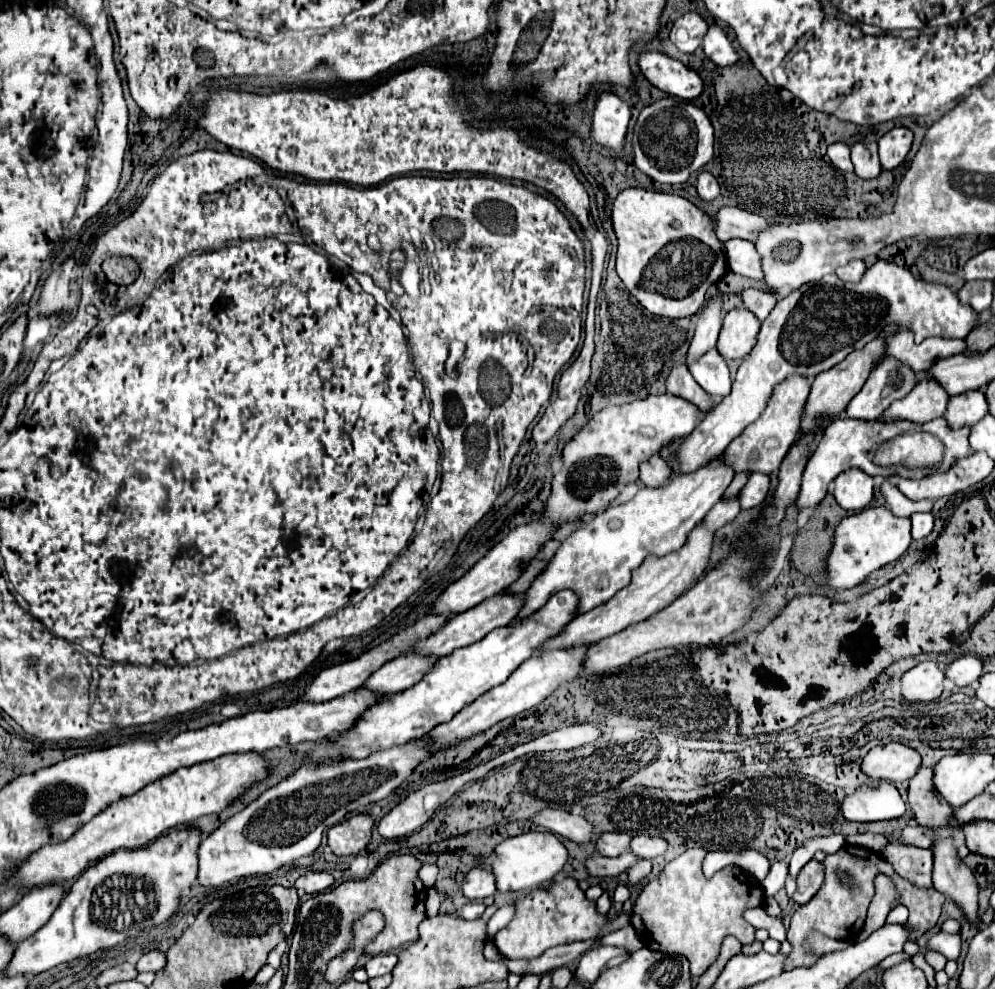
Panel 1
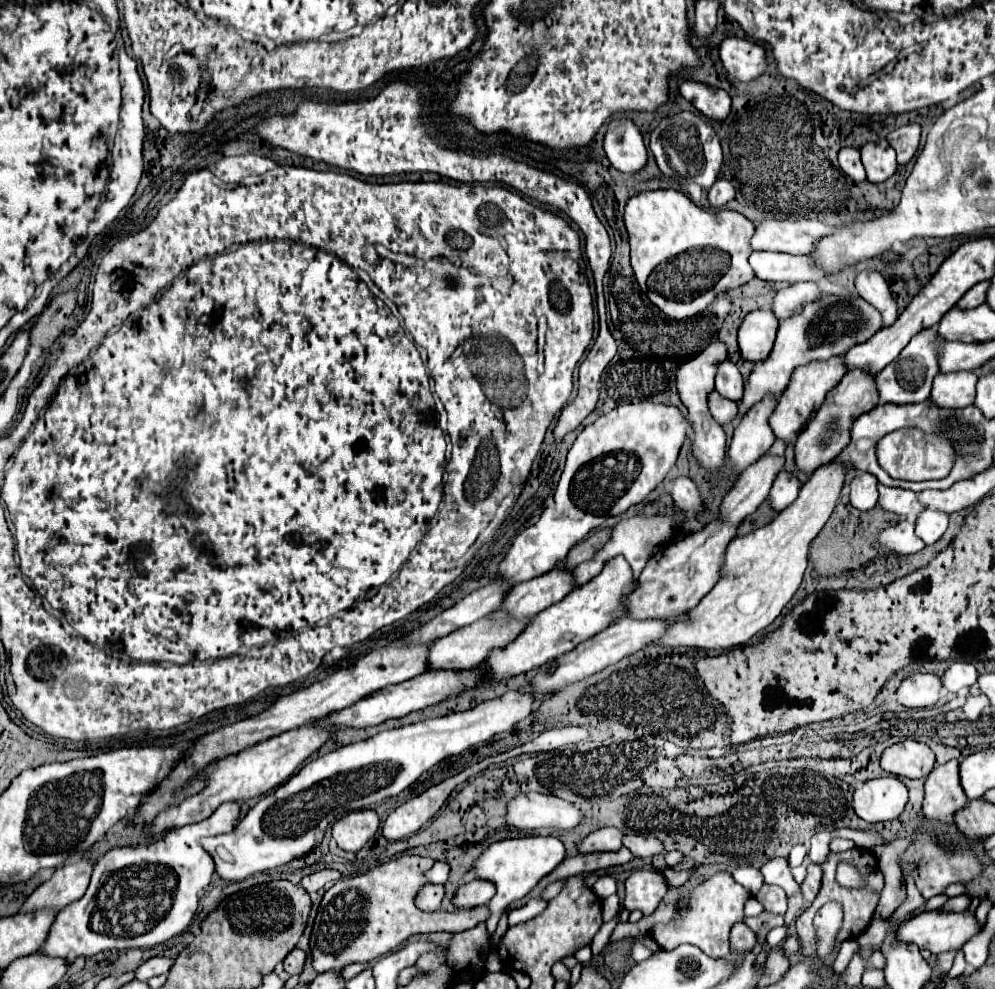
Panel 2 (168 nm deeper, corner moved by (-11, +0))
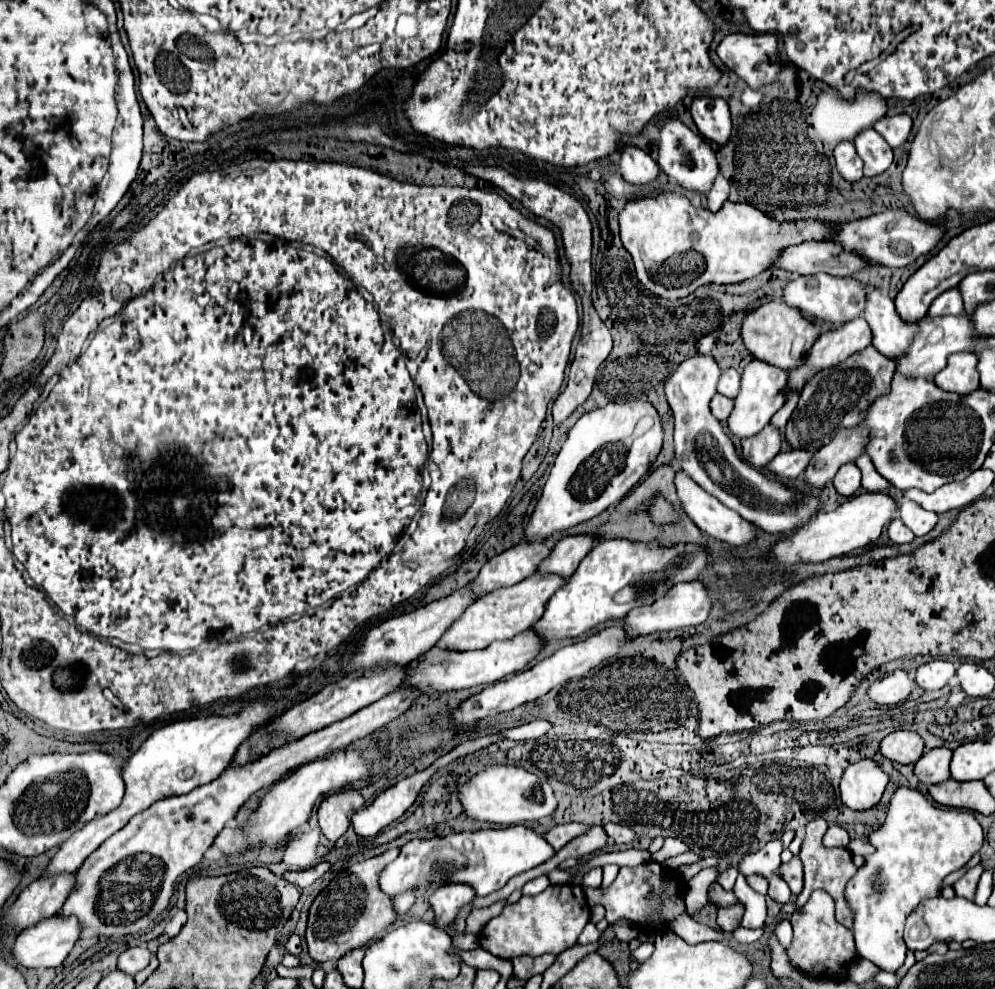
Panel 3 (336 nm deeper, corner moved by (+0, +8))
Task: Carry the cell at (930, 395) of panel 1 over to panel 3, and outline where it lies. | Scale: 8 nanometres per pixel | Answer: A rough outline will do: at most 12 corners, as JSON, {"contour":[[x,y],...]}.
{"contour":[[949,356],[935,384],[969,394],[979,388],[977,356]]}

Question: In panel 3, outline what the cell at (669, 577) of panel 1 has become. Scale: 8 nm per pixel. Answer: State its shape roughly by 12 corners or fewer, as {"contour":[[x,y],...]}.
{"contour":[[773,424],[743,440],[743,458],[765,468],[781,448]]}

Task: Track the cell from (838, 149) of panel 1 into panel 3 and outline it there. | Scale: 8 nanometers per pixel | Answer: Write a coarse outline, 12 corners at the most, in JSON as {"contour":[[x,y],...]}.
{"contour":[[841,142],[835,152],[839,174],[857,182],[863,160],[853,142]]}

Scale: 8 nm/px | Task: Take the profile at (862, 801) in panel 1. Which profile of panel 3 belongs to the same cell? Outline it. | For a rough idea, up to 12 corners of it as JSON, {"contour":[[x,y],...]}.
{"contour":[[875,760],[845,768],[841,800],[869,810],[881,800],[889,776]]}

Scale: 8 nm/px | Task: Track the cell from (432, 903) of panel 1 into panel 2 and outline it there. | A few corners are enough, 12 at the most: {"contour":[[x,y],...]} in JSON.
{"contour":[[426,884],[416,896],[420,910],[432,912],[444,900],[444,886]]}

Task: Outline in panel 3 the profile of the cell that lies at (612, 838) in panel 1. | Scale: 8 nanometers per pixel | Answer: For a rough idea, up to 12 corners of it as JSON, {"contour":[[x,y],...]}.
{"contour":[[559,824],[543,838],[555,848],[587,832],[587,824]]}

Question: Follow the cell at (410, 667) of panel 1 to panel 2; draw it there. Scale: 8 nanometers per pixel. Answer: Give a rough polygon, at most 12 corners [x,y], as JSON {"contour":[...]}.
{"contour":[[488,616],[436,640],[428,670],[468,670],[526,624]]}

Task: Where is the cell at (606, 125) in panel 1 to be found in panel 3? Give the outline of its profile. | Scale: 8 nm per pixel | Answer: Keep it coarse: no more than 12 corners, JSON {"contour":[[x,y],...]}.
{"contour":[[625,148],[621,176],[631,184],[651,184],[659,164],[639,148]]}

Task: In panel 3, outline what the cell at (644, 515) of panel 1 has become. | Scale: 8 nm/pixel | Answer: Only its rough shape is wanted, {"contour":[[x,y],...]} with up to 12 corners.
{"contour":[[757,358],[727,420],[749,438],[785,404],[787,372]]}

